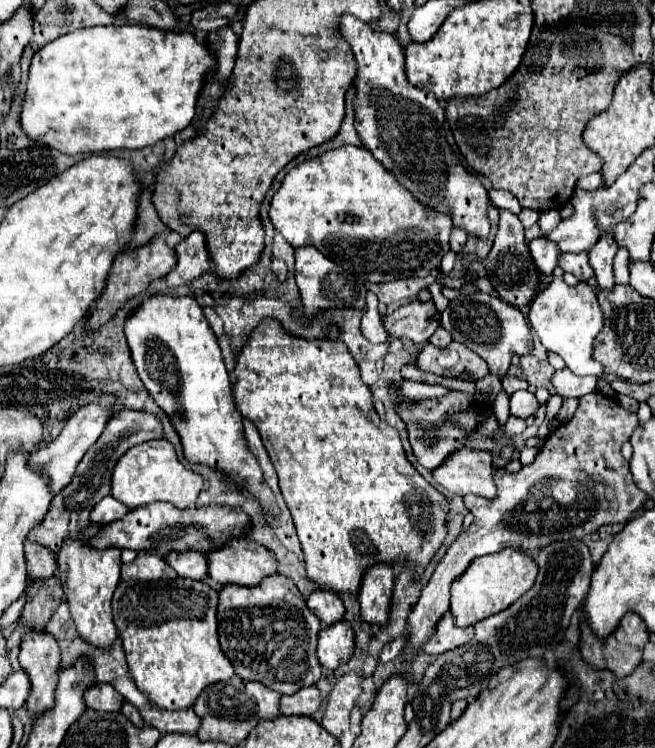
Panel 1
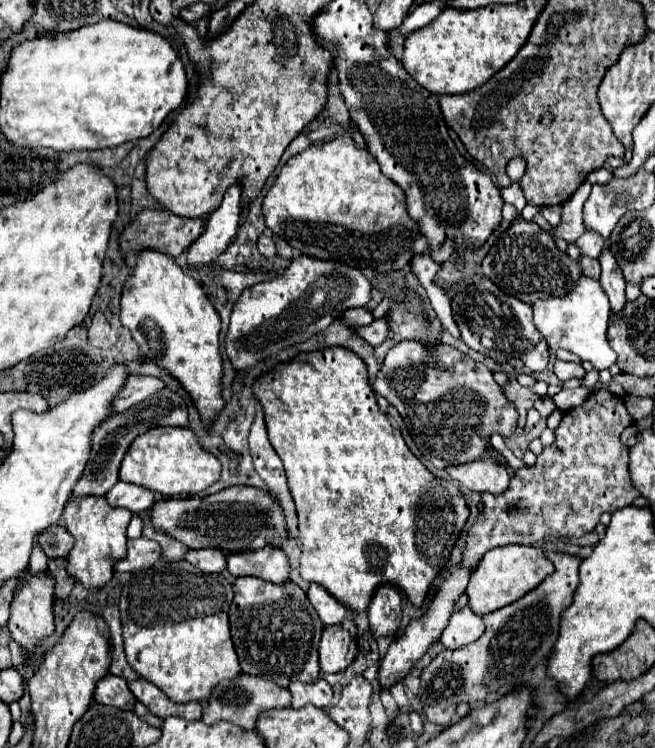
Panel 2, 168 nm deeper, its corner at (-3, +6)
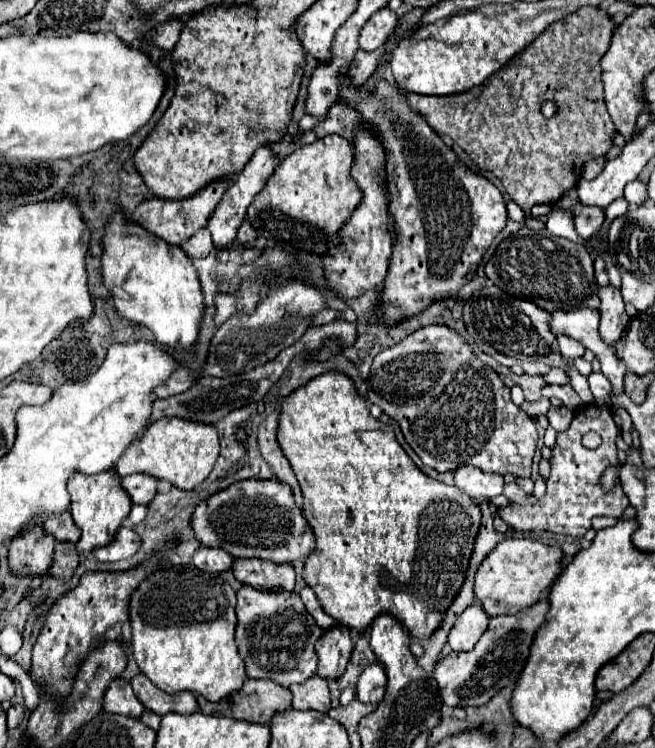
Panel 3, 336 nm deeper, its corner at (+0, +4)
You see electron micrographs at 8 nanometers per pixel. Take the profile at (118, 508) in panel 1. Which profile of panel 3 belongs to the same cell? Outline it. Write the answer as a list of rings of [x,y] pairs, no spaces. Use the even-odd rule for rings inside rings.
[[[132,474],[122,478],[122,488],[130,496],[132,504],[142,504],[148,506],[156,494],[156,484],[154,478],[146,478],[144,474]]]

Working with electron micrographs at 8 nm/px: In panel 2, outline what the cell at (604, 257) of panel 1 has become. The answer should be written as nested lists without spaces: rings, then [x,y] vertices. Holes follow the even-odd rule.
[[[603,250],[599,262],[601,262],[601,278],[599,278],[601,288],[609,298],[611,312],[617,314],[625,306],[625,278],[621,276],[621,270],[617,268],[613,254],[609,250]]]

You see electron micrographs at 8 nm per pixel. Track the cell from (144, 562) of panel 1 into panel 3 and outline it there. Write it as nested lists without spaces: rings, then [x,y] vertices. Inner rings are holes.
[[[122,526],[122,530],[118,530],[114,542],[110,546],[102,546],[102,550],[94,550],[94,556],[100,562],[118,562],[118,560],[126,560],[132,558],[140,548],[140,538],[138,534],[128,528]]]

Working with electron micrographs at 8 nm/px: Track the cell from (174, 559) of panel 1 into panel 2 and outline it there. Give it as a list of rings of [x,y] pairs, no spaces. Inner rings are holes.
[[[203,548],[203,550],[189,550],[185,560],[191,564],[199,564],[203,572],[223,572],[227,568],[227,554],[219,548]]]

